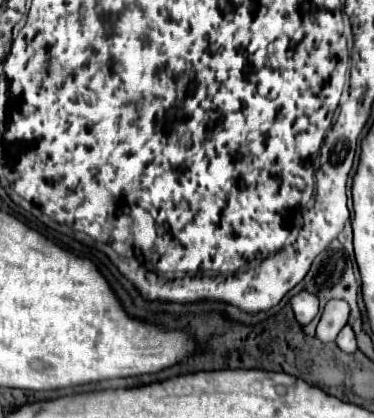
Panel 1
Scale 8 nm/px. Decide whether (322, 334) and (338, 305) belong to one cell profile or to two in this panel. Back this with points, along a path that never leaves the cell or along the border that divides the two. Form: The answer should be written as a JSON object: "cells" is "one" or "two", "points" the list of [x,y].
{"cells":"one","points":[[323,329]]}

